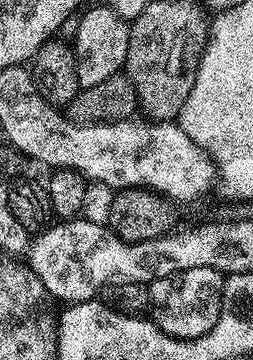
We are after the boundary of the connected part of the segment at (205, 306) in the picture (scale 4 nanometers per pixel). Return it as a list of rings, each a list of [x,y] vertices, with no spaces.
[[[190,268],[165,278],[151,281],[150,319],[175,342],[190,342],[209,334],[221,314],[224,273],[212,268]]]

